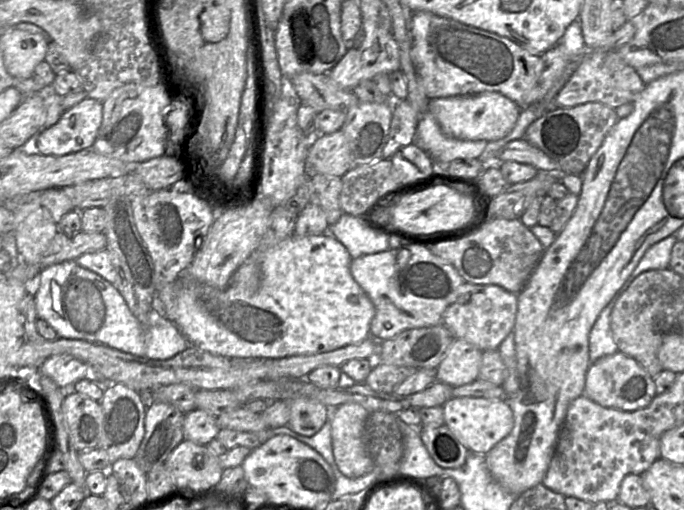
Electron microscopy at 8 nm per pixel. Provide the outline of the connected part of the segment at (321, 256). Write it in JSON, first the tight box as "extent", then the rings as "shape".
{"extent":[152,232,375,359],"shape":[[[328,232],[306,237],[293,234],[264,254],[252,253],[233,273],[229,284],[224,289],[215,289],[182,274],[175,281],[156,291],[152,301],[152,308],[172,322],[186,338],[190,346],[230,359],[280,359],[290,356],[330,352],[347,345],[360,343],[370,337],[370,323],[375,315],[375,307],[351,274],[350,264],[352,259],[346,247]]]}

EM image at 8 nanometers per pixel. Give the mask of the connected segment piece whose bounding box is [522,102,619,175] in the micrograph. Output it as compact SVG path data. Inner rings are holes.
M600 102L554 108L534 121L522 139L527 140L556 161L563 174L582 175L590 159L618 120L615 109Z

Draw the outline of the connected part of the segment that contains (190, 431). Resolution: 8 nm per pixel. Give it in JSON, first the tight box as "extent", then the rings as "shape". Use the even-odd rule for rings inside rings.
{"extent":[183,409,220,446],"shape":[[[195,409],[185,415],[183,422],[184,440],[207,446],[220,431],[216,417],[204,410]]]}

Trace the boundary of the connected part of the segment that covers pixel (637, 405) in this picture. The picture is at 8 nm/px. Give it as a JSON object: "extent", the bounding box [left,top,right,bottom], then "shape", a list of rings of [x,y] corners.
{"extent":[584,351,656,411],"shape":[[[616,351],[590,365],[586,374],[584,395],[602,407],[636,411],[647,407],[656,391],[654,378],[635,359]]]}

